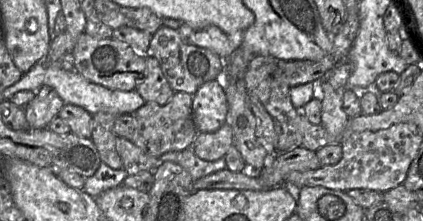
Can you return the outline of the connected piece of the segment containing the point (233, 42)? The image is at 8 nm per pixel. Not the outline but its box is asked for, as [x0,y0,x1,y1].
[177,23,242,59]

